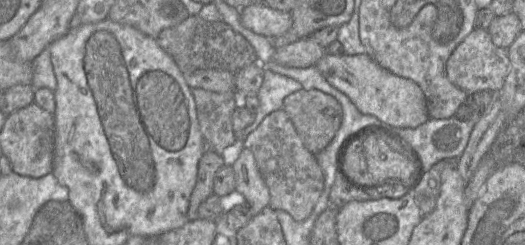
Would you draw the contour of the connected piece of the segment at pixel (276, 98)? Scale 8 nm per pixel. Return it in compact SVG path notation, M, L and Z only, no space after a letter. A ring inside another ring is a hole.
M269 69L264 70L263 81L257 93L259 106L255 114L255 120L240 135L237 135L237 139L244 141L267 115L282 109L283 101L288 95L301 89L303 87L298 81L276 74Z

